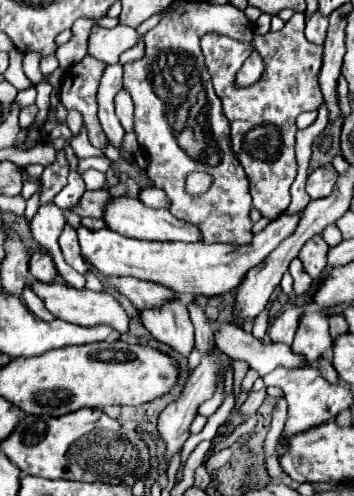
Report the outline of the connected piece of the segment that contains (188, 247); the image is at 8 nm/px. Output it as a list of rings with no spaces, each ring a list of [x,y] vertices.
[[[281,214],[277,220],[267,224],[265,230],[253,236],[247,246],[233,244],[181,244],[181,242],[145,242],[121,236],[109,228],[89,230],[79,226],[79,246],[85,262],[91,264],[93,270],[105,276],[133,276],[139,280],[151,280],[167,286],[173,292],[189,292],[193,296],[215,296],[225,294],[241,282],[241,276],[255,268],[271,250],[275,250],[281,240],[291,236],[299,222],[299,216]]]

